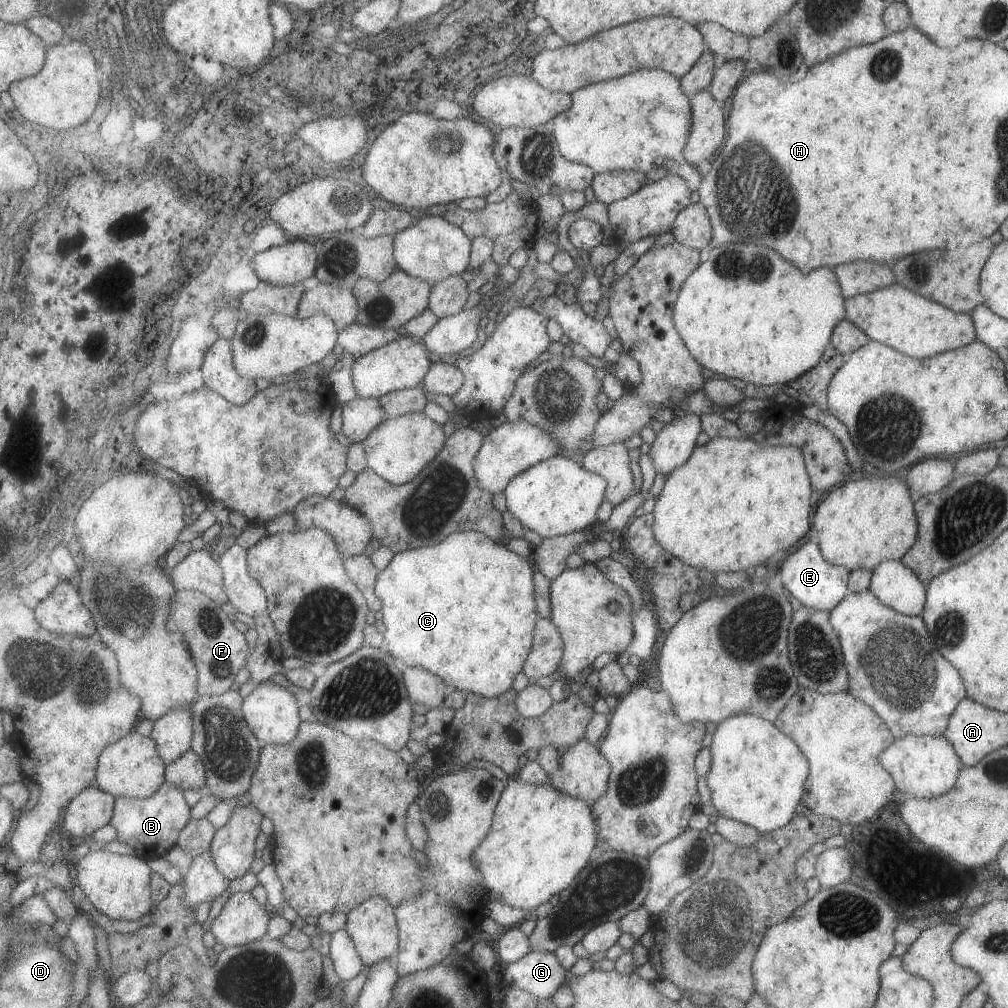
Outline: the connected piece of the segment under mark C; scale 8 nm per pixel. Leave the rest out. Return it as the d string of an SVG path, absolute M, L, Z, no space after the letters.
M478 531L455 532L436 546L410 549L398 553L395 555L392 564L386 570L383 570L377 584L378 594L385 602L383 612L387 631L384 634L384 640L390 642L390 652L400 660L402 665L426 667L429 671L439 674L450 689L460 689L467 693L472 691L491 699L508 693L510 689L514 688L516 678L522 672L525 672L526 663L533 653L535 638L537 637L537 624L541 620L541 611L537 599L537 572L534 565L528 560L528 557L521 556L510 550L507 544L496 542L496 540L490 538L490 535Z

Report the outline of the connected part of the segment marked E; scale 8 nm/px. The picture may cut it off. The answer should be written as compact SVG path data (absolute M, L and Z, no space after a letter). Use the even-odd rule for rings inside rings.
M815 539L792 552L780 568L783 585L790 594L800 600L802 606L810 606L814 610L831 611L849 593L848 583L850 571L846 567L831 565L821 553Z

